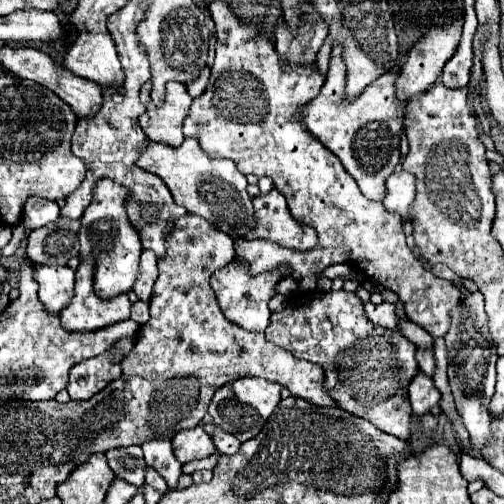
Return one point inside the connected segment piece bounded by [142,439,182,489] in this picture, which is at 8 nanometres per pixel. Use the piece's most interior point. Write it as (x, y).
(158, 454)

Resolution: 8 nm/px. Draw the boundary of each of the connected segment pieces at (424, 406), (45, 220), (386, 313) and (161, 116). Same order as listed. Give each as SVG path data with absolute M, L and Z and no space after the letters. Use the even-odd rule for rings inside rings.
M418 373L414 377L414 381L410 383L410 389L408 389L408 395L410 395L412 413L416 417L430 413L430 409L440 403L440 391L434 387L432 379L426 377L424 373Z
M30 197L24 205L24 225L28 231L54 223L58 217L60 217L60 209L54 201Z
M364 303L366 307L366 315L368 319L378 325L378 327L386 327L386 329L398 329L398 317L394 313L394 305L392 303L382 303L382 305L372 305L372 303Z
M150 81L140 89L140 101L146 105L146 113L140 115L140 127L150 141L158 141L170 147L178 147L184 141L182 123L190 113L192 97L186 87L180 83L168 83L166 103L162 107L152 105L150 99Z

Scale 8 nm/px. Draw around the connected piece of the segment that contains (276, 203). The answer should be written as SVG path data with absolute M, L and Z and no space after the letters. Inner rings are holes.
M276 189L254 197L254 217L258 227L246 239L270 239L298 251L306 251L316 245L316 231L310 225L298 223L290 215L284 195Z

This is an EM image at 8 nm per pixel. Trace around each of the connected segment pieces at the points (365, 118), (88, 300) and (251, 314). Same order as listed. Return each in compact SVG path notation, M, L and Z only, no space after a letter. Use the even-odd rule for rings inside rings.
M336 49L330 59L328 77L320 89L320 93L306 103L300 123L304 129L322 141L326 149L330 149L350 177L358 183L364 197L372 201L382 201L386 195L384 181L394 173L400 161L400 133L402 133L402 105L394 93L394 81L398 77L398 67L390 69L386 75L376 79L366 91L352 103L344 105L342 95L346 87L346 67L342 61L342 51Z
M80 261L80 267L76 271L74 299L66 309L62 309L60 315L62 327L70 333L92 333L118 321L130 319L132 303L128 301L128 297L118 295L108 301L98 299L92 289L92 273L92 261Z
M238 261L228 263L226 267L218 269L212 277L210 277L210 285L216 293L218 305L224 313L224 317L232 323L236 323L238 327L246 329L246 331L266 331L270 325L270 309L268 309L268 299L274 295L274 287L276 283L282 279L284 271L270 271L270 273L262 273L262 275L250 275L246 271L244 265L240 265Z

